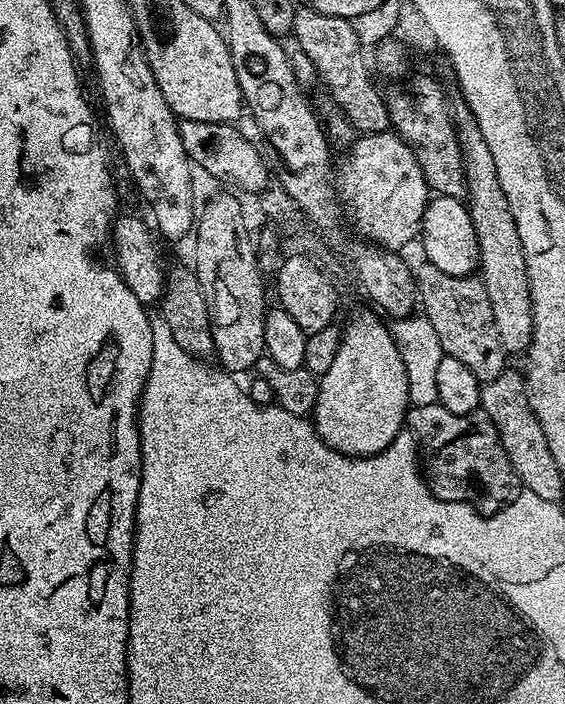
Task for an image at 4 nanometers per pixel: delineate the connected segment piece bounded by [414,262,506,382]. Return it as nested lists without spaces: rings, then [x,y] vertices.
[[[424,262],[421,268],[415,269],[416,290],[419,303],[422,305],[422,315],[429,320],[441,342],[443,355],[450,358],[458,358],[458,362],[464,363],[474,373],[474,378],[482,382],[498,378],[506,367],[506,353],[502,342],[498,338],[498,326],[494,326],[494,310],[490,310],[490,298],[486,294],[486,286],[475,275],[455,276],[454,274],[442,274],[438,266]]]

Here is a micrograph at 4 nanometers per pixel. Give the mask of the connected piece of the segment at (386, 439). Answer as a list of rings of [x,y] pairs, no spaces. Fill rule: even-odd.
[[[372,312],[343,325],[338,354],[330,370],[319,377],[318,398],[310,413],[310,423],[323,444],[357,458],[386,450],[405,427],[410,407],[407,370],[399,346],[389,325]]]

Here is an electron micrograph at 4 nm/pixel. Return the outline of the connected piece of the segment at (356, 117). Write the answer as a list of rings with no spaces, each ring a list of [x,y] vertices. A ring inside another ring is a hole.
[[[297,7],[292,27],[294,40],[300,43],[304,56],[316,67],[326,87],[332,91],[339,111],[357,133],[387,132],[390,128],[390,114],[381,89],[376,89],[368,73],[368,60],[364,57],[366,46],[358,38],[351,20],[322,14],[313,8]]]

